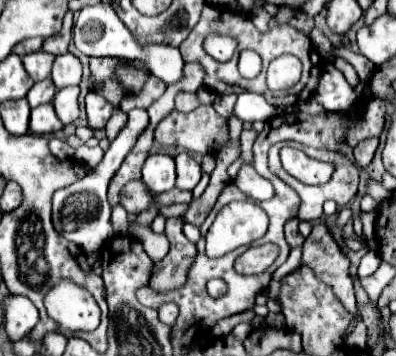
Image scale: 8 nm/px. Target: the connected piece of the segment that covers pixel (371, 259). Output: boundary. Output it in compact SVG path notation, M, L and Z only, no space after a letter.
M366 252L366 256L362 258L360 266L358 266L358 272L374 272L380 264L380 256L376 252Z

